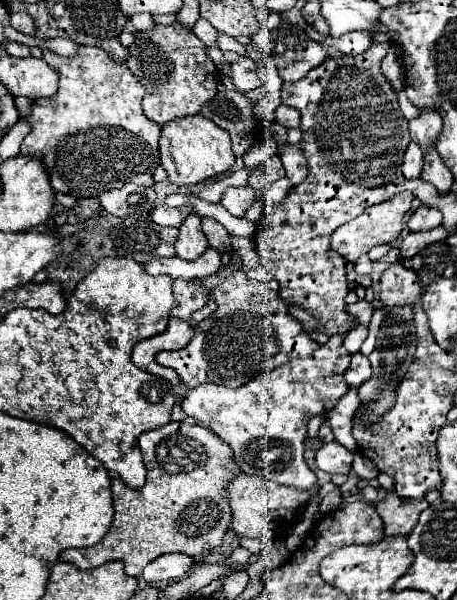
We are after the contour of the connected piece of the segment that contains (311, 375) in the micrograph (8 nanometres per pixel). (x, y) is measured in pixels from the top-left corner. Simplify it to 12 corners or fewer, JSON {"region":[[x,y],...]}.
{"region":[[334,335],[238,389],[182,409],[244,473],[308,489],[306,425],[348,391]]}

